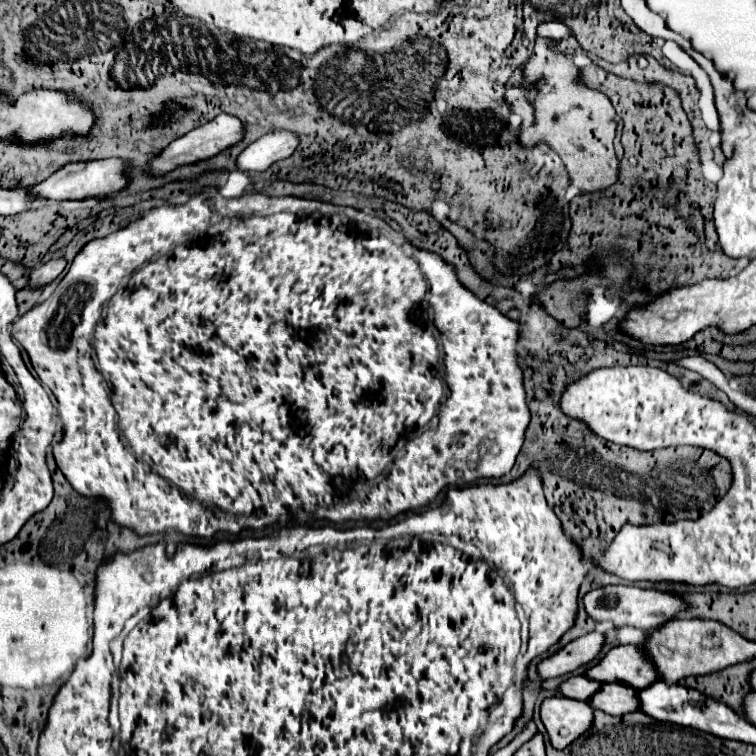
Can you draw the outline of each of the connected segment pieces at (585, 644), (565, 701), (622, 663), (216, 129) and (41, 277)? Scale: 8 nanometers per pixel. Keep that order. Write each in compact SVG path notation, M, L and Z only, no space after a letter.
M590 632L582 638L576 638L576 640L568 642L564 648L560 648L558 652L554 652L552 656L540 660L538 676L542 680L546 680L546 678L556 678L556 676L568 674L568 672L576 670L578 666L584 666L590 660L594 660L598 656L602 644L604 644L604 636L600 632Z
M564 696L546 698L540 706L540 718L548 730L554 748L562 750L584 734L592 724L592 708L586 702L578 702Z
M616 646L606 652L596 666L590 666L584 676L600 680L600 684L620 682L640 690L652 684L658 678L658 672L640 646Z
M220 114L212 122L188 132L174 140L150 166L152 174L160 176L176 166L192 164L204 158L212 158L218 152L234 146L242 138L242 124L234 116Z
M58 258L58 260L50 260L42 266L36 266L30 274L32 278L32 284L34 286L42 286L42 284L48 284L50 280L54 280L62 270L66 268L66 260L64 258Z

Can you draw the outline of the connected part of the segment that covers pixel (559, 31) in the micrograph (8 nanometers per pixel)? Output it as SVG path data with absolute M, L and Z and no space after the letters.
M544 22L536 28L536 32L538 32L538 36L548 36L554 40L562 40L562 38L570 36L570 28L564 26L562 22Z

